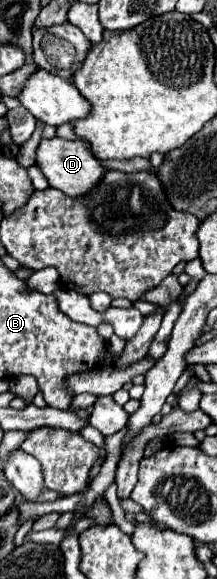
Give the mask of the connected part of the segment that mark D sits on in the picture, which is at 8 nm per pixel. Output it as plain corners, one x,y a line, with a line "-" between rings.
52,138
52,140
42,140
38,150
36,150
36,164
40,166
42,174
48,178
52,188
58,188
60,192
66,192
68,196
82,198
90,190
98,186
98,182
104,178
106,170
102,168
100,160
92,154
88,144
80,140
62,140
62,138

